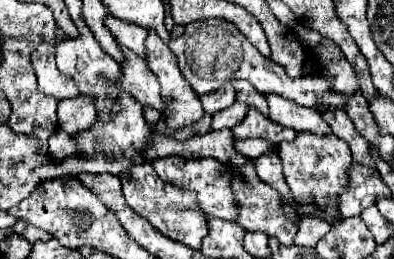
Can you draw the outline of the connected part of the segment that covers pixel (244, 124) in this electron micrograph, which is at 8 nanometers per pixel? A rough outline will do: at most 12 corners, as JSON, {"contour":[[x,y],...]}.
{"contour":[[249,106],[233,128],[235,138],[269,138],[277,146],[293,140],[293,128],[269,120]]}

